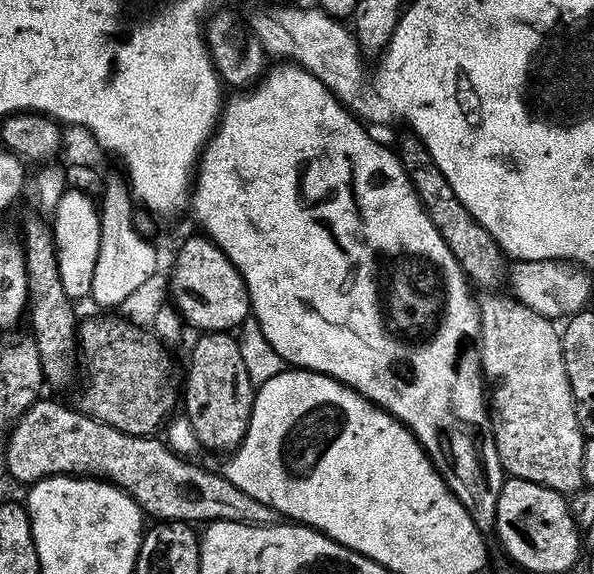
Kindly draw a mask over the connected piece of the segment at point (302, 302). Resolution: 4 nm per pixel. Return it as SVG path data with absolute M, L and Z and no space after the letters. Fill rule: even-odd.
M278 64L278 66L269 71L263 77L262 81L257 86L253 87L249 92L239 93L238 98L234 98L225 103L224 109L218 119L217 127L210 136L210 141L206 143L205 150L200 155L200 161L196 167L196 177L192 182L192 210L194 206L194 218L198 221L198 226L203 235L209 238L210 241L218 245L218 251L229 260L231 264L238 270L244 284L246 291L250 297L250 312L255 321L258 322L260 328L263 330L264 339L268 344L279 354L283 363L289 364L291 367L300 370L309 370L311 374L325 374L329 378L334 378L335 381L342 383L343 386L349 386L357 394L362 395L368 402L373 402L379 410L385 410L390 417L395 418L396 421L402 423L407 430L413 434L414 439L422 446L423 452L430 457L430 463L434 465L435 470L441 474L446 482L447 488L456 496L456 500L460 500L460 504L472 516L472 520L478 526L478 529L483 532L490 532L494 529L494 517L496 516L496 506L500 500L500 492L504 485L504 471L498 453L494 447L494 435L490 429L490 416L488 413L488 398L484 393L484 379L482 377L482 361L480 360L480 339L478 336L478 303L472 297L470 299L470 290L472 291L471 283L468 281L465 272L460 268L460 264L452 252L448 248L446 242L436 232L435 225L428 220L428 214L424 212L424 208L418 199L418 193L414 191L414 185L410 183L410 178L406 175L406 169L402 166L402 160L398 157L393 149L390 150L386 146L381 146L372 135L369 134L367 127L355 115L351 114L337 98L331 94L330 89L323 84L323 82L316 76L312 76L306 70L303 70L296 64Z

